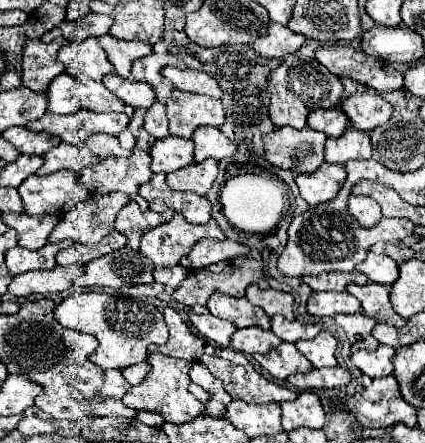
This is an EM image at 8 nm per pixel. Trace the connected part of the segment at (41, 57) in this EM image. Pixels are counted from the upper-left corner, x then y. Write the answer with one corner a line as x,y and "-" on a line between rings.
57,37
51,43
43,43
41,39
29,39
23,49
23,73
21,81
27,89
35,93
47,93
51,81
61,75
65,69
57,61
57,51
67,41

